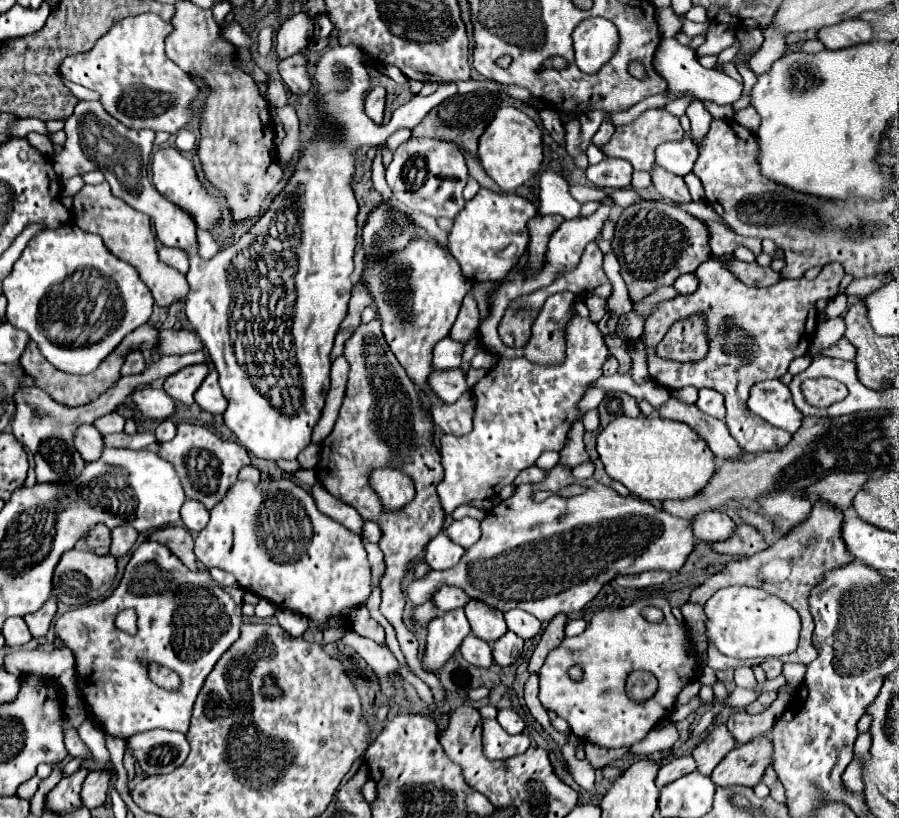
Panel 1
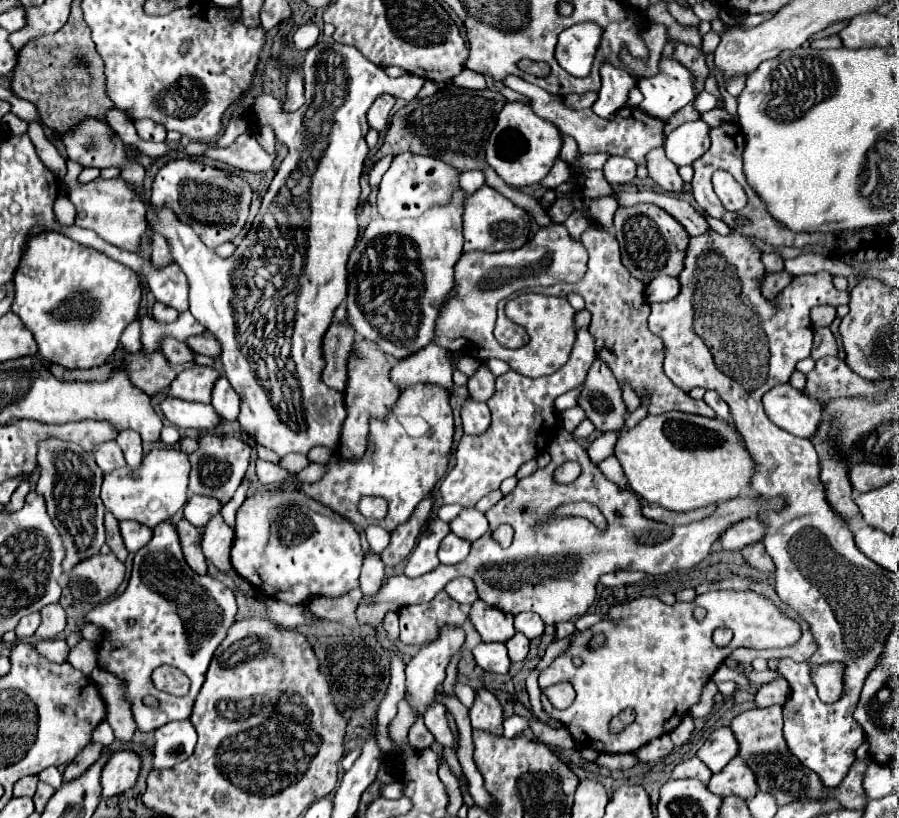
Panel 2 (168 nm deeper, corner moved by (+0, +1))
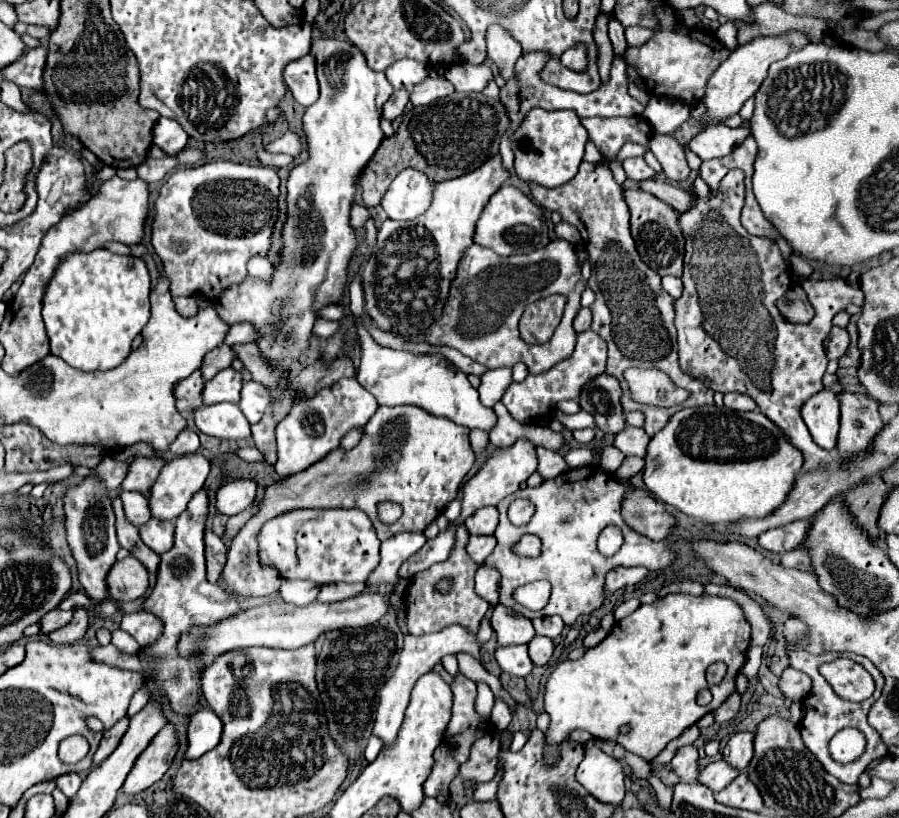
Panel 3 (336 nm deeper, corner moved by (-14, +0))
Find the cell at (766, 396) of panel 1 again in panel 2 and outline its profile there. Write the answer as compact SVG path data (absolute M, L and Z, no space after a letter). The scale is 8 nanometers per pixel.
M784 383L764 395L764 411L778 427L784 427L796 437L810 439L816 435L824 417L824 403Z

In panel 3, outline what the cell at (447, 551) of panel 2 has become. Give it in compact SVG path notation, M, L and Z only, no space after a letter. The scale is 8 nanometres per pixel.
M470 536L468 544L466 544L466 552L470 554L470 558L476 564L482 564L492 554L494 546L496 546L494 536Z

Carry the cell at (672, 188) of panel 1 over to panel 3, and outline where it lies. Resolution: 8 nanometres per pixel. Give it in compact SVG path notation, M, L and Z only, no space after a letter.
M656 134L650 140L648 148L656 156L656 160L662 164L662 170L664 170L668 180L684 182L690 176L690 168L688 168L688 162L686 162L684 146L678 144L676 138Z

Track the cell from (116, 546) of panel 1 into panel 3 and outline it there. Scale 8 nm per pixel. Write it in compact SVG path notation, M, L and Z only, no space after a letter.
M150 518L146 524L142 524L140 528L140 536L142 542L152 548L156 554L164 554L168 552L168 548L174 542L174 522L162 522L156 518Z

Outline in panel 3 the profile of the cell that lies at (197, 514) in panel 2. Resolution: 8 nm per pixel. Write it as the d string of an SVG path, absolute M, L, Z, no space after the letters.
M254 480L226 482L216 492L216 510L224 516L236 516L254 502L254 496L256 496Z

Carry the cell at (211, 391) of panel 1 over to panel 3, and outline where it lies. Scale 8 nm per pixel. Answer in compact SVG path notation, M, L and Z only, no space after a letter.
M254 380L244 382L238 408L242 410L242 414L246 416L246 420L250 424L256 424L262 418L268 404L270 404L270 396L268 396L268 392L266 392L266 388L262 384L258 384Z

